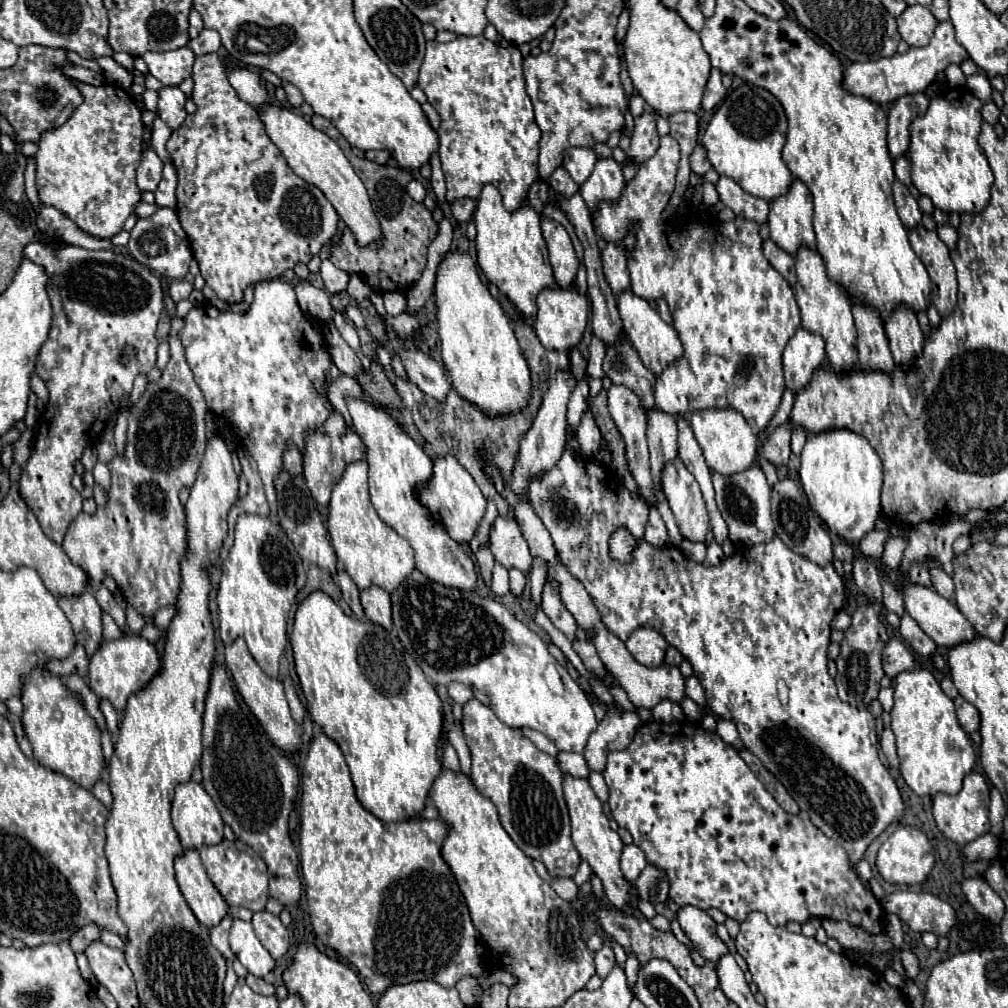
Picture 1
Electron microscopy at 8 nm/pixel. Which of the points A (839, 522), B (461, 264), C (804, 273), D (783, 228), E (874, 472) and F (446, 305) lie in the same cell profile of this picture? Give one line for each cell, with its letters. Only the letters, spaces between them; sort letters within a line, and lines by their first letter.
A E
B F
C
D

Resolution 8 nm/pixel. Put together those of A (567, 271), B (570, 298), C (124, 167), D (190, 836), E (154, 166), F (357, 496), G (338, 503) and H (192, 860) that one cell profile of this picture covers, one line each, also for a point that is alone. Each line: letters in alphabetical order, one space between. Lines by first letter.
A
B
C
D
E
F G
H

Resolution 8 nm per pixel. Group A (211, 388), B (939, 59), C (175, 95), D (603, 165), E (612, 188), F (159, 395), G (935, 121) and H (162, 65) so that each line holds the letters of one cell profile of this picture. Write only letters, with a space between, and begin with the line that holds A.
A
B
C
D E
F
G
H

